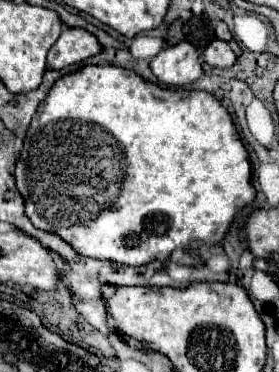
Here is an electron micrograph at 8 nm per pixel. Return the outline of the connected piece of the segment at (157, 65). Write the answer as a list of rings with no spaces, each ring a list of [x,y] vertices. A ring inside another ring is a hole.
[[[186,41],[158,51],[150,61],[150,69],[166,85],[186,85],[204,73],[196,47]]]

